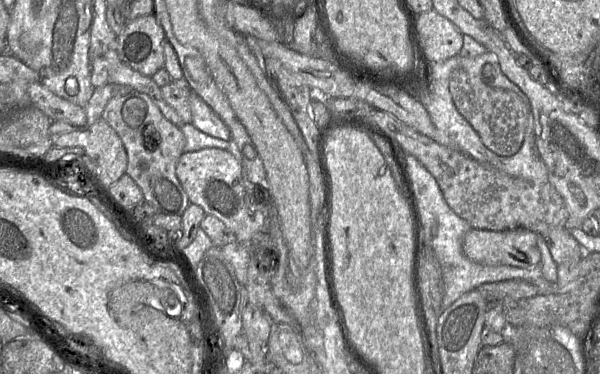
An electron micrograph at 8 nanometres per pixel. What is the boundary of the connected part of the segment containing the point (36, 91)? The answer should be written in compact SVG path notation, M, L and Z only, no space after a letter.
M40 82L28 87L31 106L38 108L51 121L62 121L73 126L85 126L87 119L84 108L58 97Z

